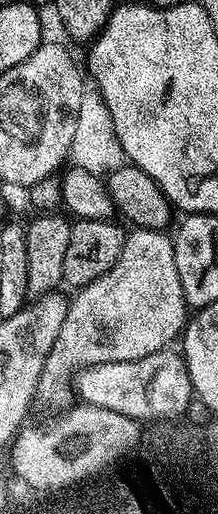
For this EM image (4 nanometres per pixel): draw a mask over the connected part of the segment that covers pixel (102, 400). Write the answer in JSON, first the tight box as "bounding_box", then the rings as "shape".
{"bounding_box":[73,348,193,420],"shape":[[[164,348],[141,360],[106,362],[85,367],[73,378],[73,383],[79,389],[78,401],[97,408],[109,408],[109,412],[121,412],[121,416],[136,420],[174,411],[188,412],[189,404],[193,402],[193,391],[187,367],[178,353],[170,354],[169,351]]]}

